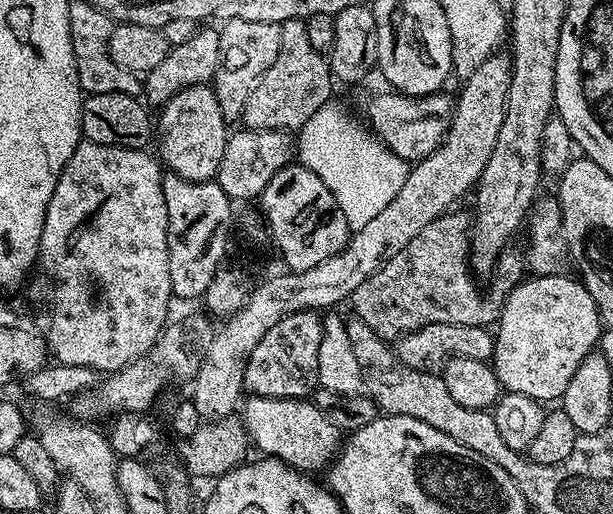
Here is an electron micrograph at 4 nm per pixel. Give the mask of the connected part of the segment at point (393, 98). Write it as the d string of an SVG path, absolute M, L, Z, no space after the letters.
M399 92L376 94L368 102L367 125L384 145L409 164L421 162L430 152L442 144L452 123L454 111L453 95L448 92L427 94L421 98L410 98Z

